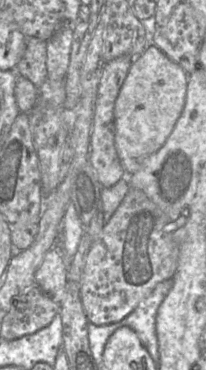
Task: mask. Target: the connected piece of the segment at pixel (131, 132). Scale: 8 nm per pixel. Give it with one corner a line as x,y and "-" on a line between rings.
153,42
139,57
132,57
131,67
115,102
115,147
127,175
138,171
148,156
160,149
171,134
185,104
187,78
184,69
159,49

